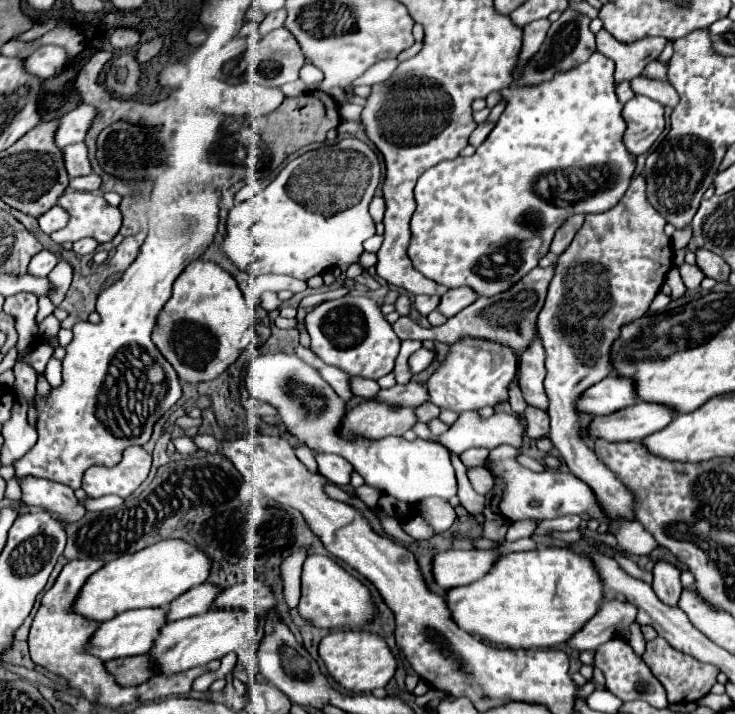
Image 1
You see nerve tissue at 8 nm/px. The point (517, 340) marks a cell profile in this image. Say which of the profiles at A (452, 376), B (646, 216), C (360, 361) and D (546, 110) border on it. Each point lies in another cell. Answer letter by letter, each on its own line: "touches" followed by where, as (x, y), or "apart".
A: touches (488, 340)
B: touches (544, 302)
C: touches (396, 333)
D: touches (509, 287)

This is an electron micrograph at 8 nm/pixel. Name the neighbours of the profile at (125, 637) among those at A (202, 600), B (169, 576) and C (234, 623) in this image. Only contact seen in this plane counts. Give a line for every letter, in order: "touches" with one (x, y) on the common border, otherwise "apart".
A: touches (166, 614)
B: touches (134, 609)
C: touches (157, 637)

